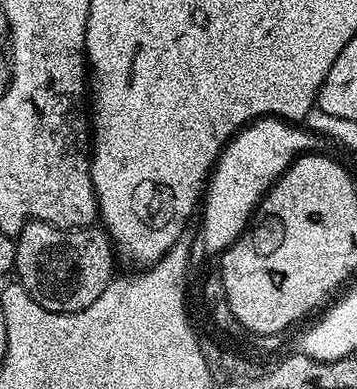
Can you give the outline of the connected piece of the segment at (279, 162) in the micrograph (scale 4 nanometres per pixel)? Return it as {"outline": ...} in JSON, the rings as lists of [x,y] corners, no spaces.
{"outline":[[[274,116],[257,119],[238,131],[223,149],[208,182],[204,202],[210,205],[210,222],[201,219],[201,249],[207,255],[221,255],[242,231],[250,225],[258,206],[270,187],[281,178],[282,173],[295,158],[319,149],[319,139],[309,129],[297,130],[297,125]]]}

